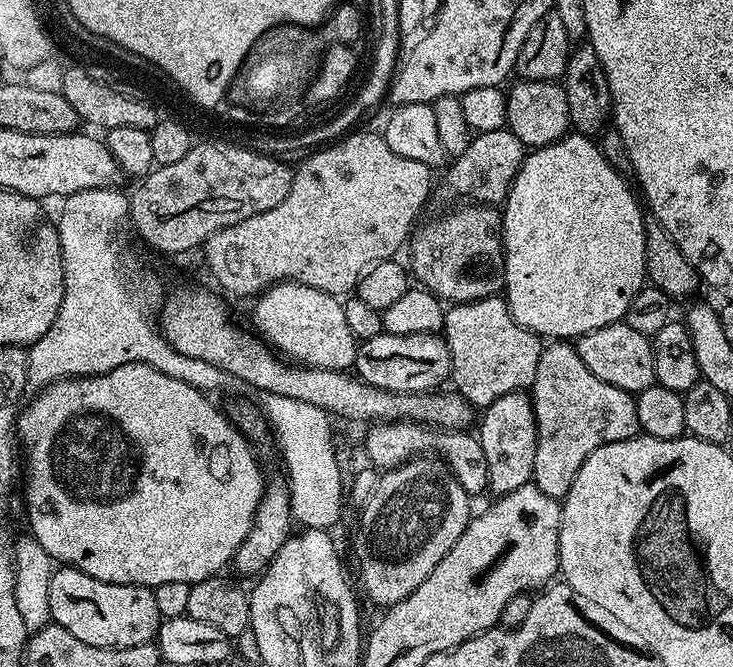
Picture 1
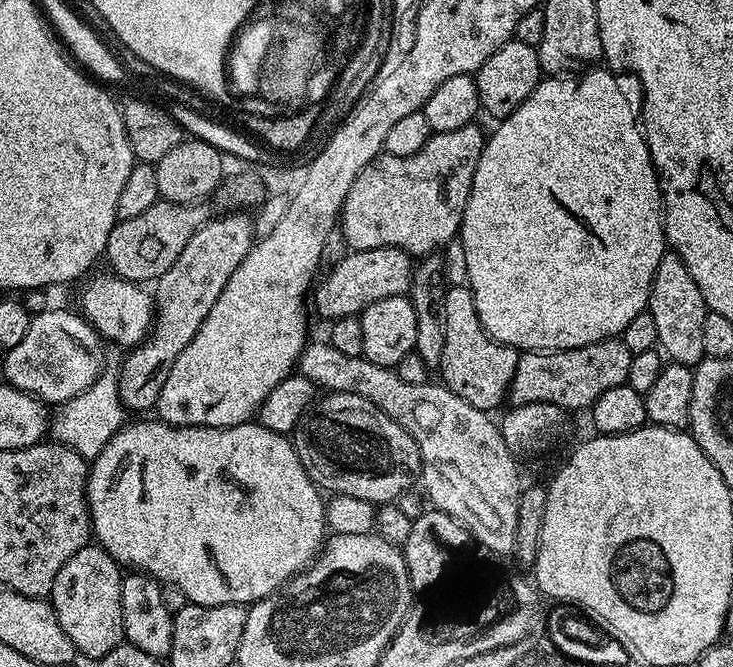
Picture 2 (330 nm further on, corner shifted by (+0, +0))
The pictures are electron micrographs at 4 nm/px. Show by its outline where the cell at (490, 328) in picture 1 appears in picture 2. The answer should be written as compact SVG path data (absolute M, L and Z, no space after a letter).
M460 282L447 289L442 305L444 329L446 330L446 346L442 349L442 362L438 369L439 379L444 387L450 389L458 398L470 402L470 406L481 408L491 413L501 403L505 403L508 387L514 378L514 370L518 366L521 353L509 344L499 344L487 332L478 318L478 310L474 306L472 290L467 283Z

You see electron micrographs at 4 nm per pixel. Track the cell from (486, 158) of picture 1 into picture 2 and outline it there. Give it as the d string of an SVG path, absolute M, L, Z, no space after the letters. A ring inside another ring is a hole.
M375 248L374 250L355 250L347 253L337 262L314 288L314 312L325 322L347 316L359 316L374 302L382 298L405 295L412 287L414 260L401 248ZM321 283L321 284L320 284Z

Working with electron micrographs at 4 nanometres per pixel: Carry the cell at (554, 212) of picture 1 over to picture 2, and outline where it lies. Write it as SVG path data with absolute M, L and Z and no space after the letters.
M593 66L579 74L541 79L530 98L526 98L518 110L503 117L497 123L500 125L484 141L484 149L478 158L478 170L474 170L470 198L464 207L458 244L464 247L464 272L468 275L466 283L472 290L478 318L499 344L509 344L517 350L559 350L590 346L590 342L619 337L631 320L648 307L659 260L666 251L660 179L656 176L652 155L638 123L637 109L636 112L632 109L623 86L615 78L607 67Z

